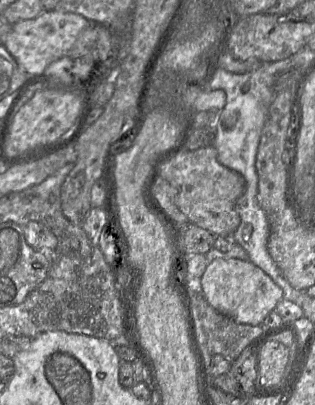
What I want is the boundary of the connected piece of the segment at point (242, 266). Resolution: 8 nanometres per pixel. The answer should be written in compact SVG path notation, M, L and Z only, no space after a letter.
M219 258L206 267L200 278L201 293L219 313L239 324L261 325L284 297L283 290L259 267L237 258Z

